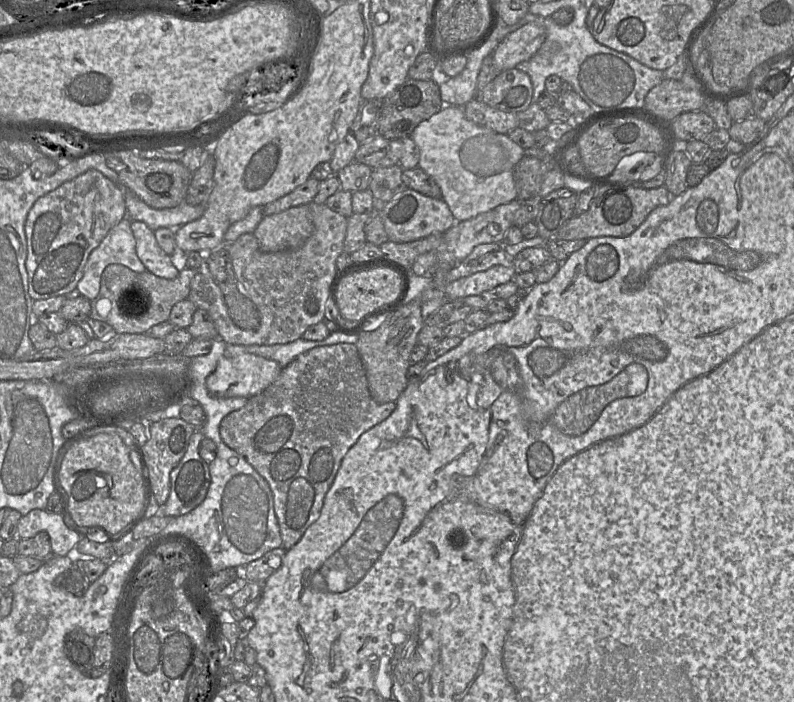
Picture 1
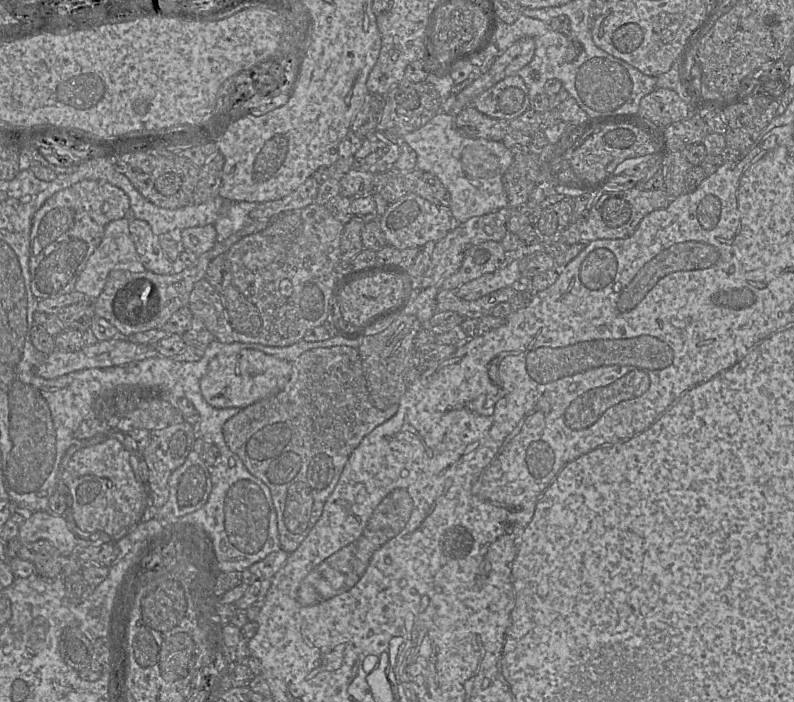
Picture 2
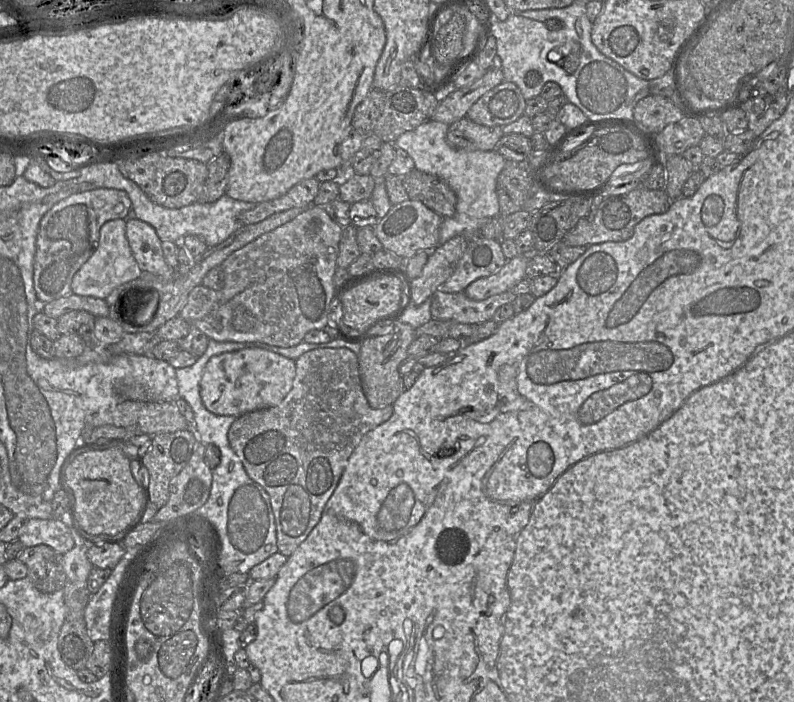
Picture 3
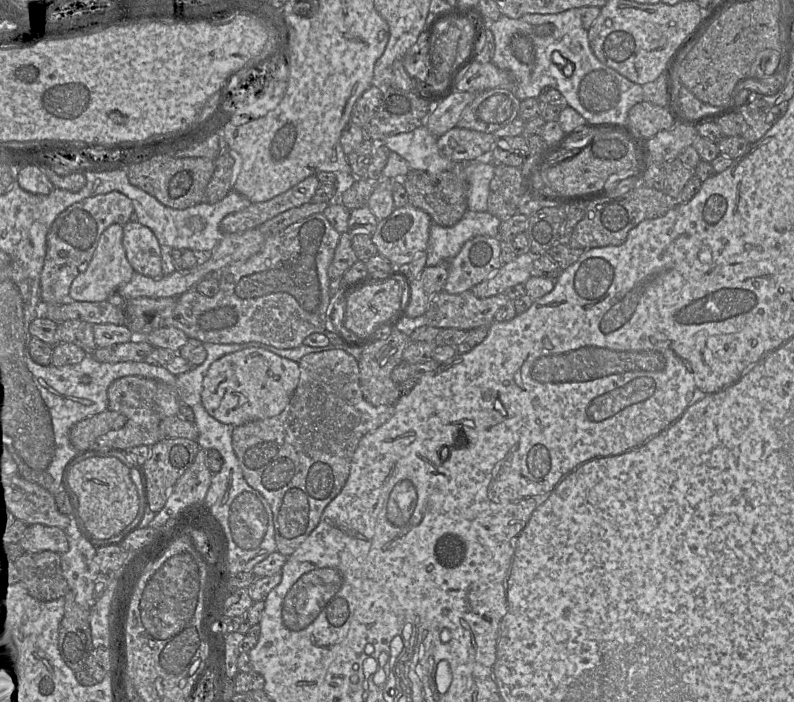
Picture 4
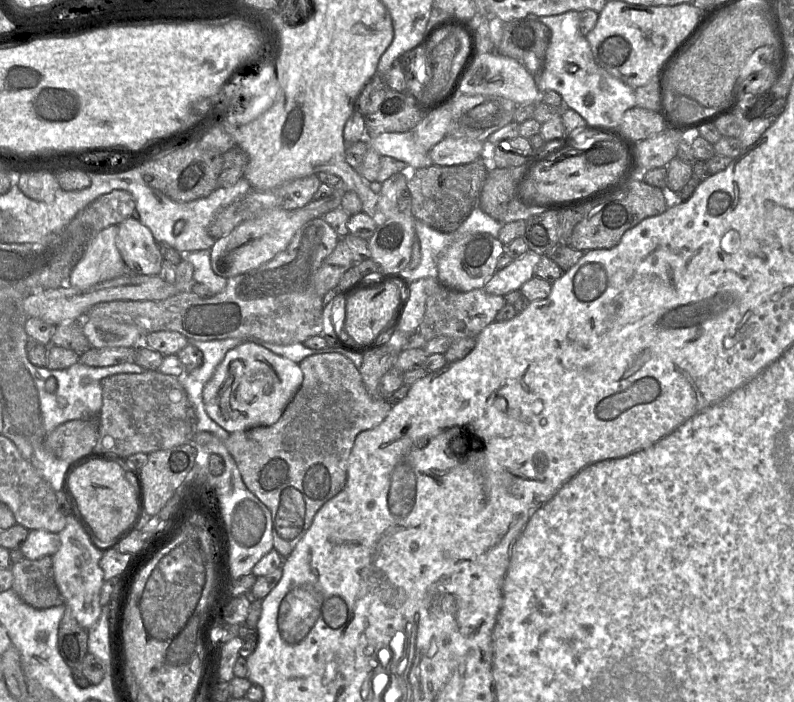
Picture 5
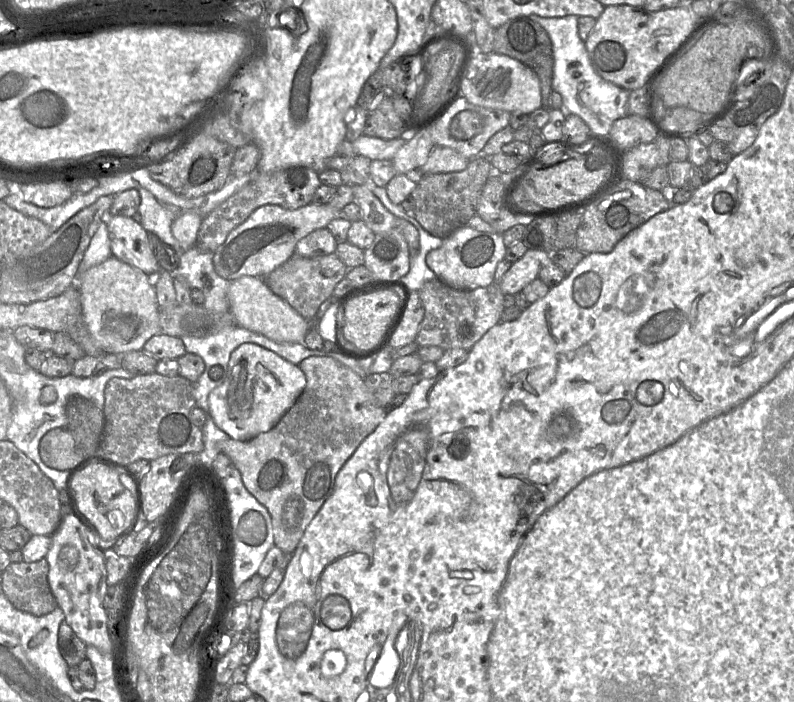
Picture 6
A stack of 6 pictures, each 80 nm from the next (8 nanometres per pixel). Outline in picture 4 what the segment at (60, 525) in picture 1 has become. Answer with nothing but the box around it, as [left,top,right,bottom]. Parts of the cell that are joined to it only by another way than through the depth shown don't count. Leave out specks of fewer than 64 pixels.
[19,524,69,555]

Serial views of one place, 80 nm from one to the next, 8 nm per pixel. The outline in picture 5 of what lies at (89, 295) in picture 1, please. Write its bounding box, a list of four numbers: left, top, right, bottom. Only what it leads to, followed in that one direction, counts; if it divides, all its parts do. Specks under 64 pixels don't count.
[65,225,127,289]

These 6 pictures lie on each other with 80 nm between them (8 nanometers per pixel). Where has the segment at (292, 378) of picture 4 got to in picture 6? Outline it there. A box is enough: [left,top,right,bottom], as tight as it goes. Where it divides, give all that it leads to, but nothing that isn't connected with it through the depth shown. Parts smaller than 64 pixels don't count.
[208,343,306,441]

